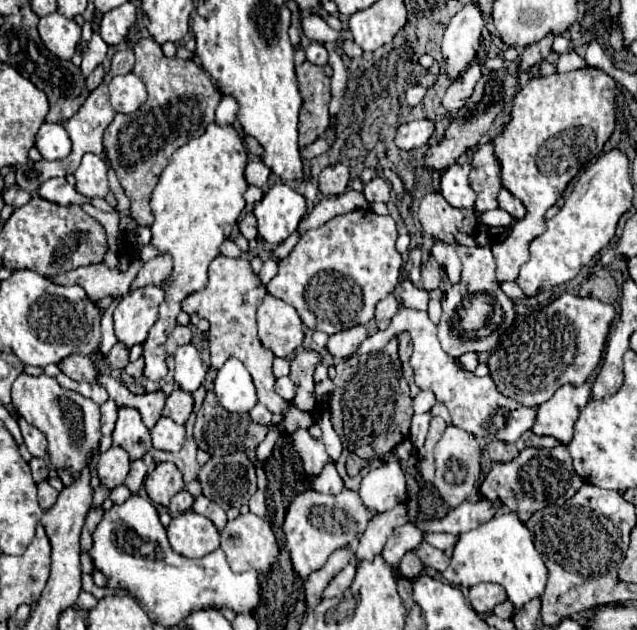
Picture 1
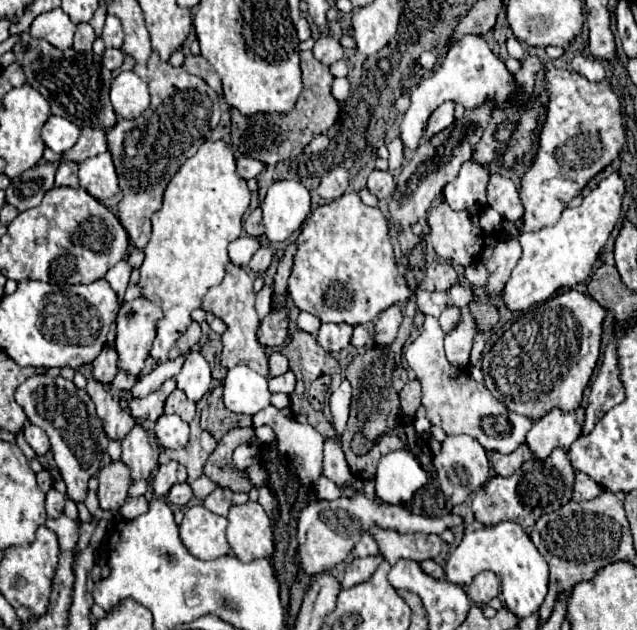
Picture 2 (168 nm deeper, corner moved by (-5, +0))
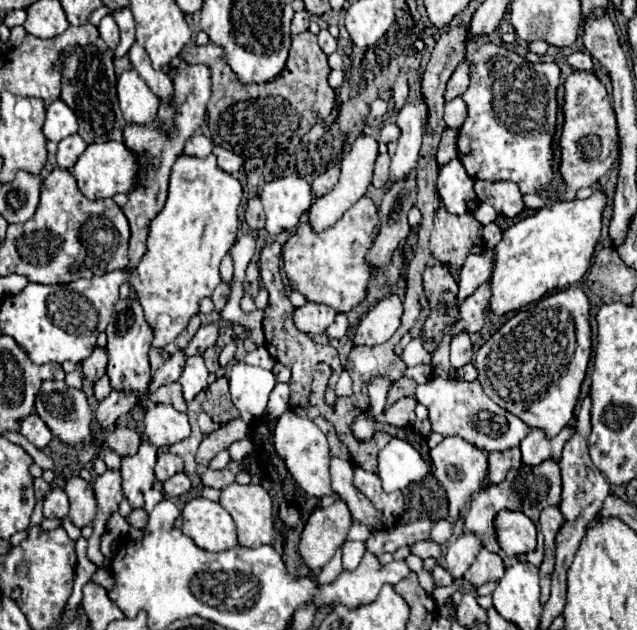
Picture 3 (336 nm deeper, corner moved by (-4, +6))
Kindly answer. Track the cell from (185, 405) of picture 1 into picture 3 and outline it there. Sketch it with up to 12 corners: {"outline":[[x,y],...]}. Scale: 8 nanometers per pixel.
{"outline":[[178,382],[160,386],[152,396],[156,404],[172,404],[186,412],[186,400]]}

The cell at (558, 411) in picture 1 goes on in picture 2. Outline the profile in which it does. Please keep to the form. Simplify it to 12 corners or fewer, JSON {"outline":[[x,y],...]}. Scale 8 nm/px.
{"outline":[[555,408],[537,420],[525,440],[545,460],[581,436],[583,408]]}

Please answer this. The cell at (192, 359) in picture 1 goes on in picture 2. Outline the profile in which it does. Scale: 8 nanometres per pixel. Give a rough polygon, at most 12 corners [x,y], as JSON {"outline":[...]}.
{"outline":[[199,350],[187,356],[175,380],[191,402],[211,386],[207,360]]}

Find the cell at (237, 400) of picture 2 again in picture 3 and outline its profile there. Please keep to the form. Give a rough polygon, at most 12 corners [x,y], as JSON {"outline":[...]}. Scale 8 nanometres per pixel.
{"outline":[[234,362],[230,398],[246,424],[260,420],[276,386],[270,370]]}

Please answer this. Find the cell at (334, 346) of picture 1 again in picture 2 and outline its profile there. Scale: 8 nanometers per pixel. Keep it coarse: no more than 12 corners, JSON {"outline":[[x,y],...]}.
{"outline":[[323,322],[315,334],[319,346],[339,352],[349,346],[349,324]]}

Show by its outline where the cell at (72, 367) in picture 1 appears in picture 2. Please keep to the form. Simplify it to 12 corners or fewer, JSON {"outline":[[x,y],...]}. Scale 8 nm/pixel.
{"outline":[[91,364],[87,376],[87,394],[97,406],[105,434],[121,442],[135,426],[105,386],[93,378]]}

